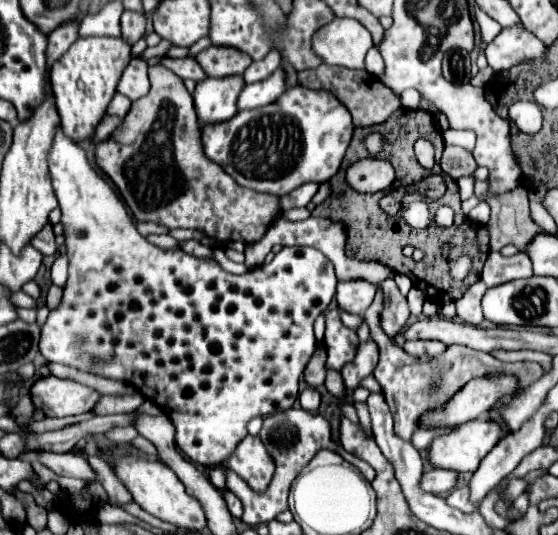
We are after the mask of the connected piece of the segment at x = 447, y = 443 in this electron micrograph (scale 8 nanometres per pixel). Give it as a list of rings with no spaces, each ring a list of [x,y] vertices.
[[[472,420],[456,426],[448,434],[440,434],[432,440],[432,444],[426,448],[426,460],[432,468],[444,468],[444,470],[456,470],[456,472],[474,472],[480,464],[480,460],[496,446],[500,428],[494,422],[488,420]]]

